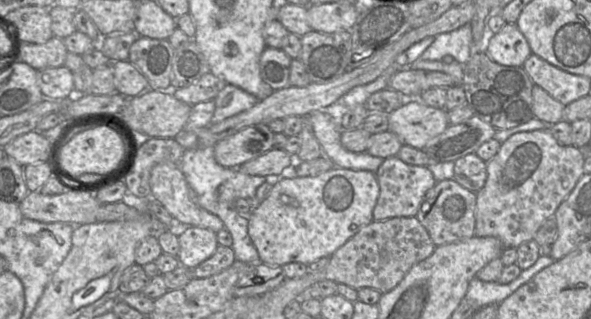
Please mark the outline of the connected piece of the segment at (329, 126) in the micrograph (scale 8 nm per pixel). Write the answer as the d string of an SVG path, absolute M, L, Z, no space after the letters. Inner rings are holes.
M318 110L305 117L322 147L322 155L327 157L334 167L377 172L384 161L383 158L372 156L367 152L351 152L343 147L341 143L343 130L340 127L338 111Z

